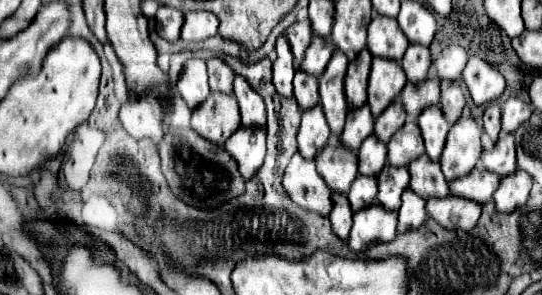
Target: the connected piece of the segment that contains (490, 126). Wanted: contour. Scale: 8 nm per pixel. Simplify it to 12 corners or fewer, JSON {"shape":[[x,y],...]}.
{"shape":[[489,103],[483,113],[483,129],[491,141],[501,131],[499,103]]}

